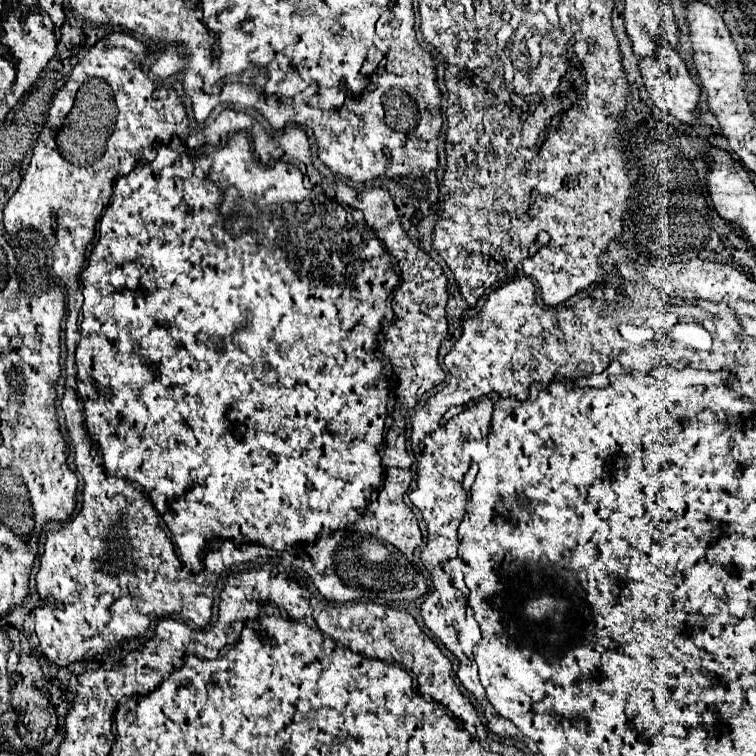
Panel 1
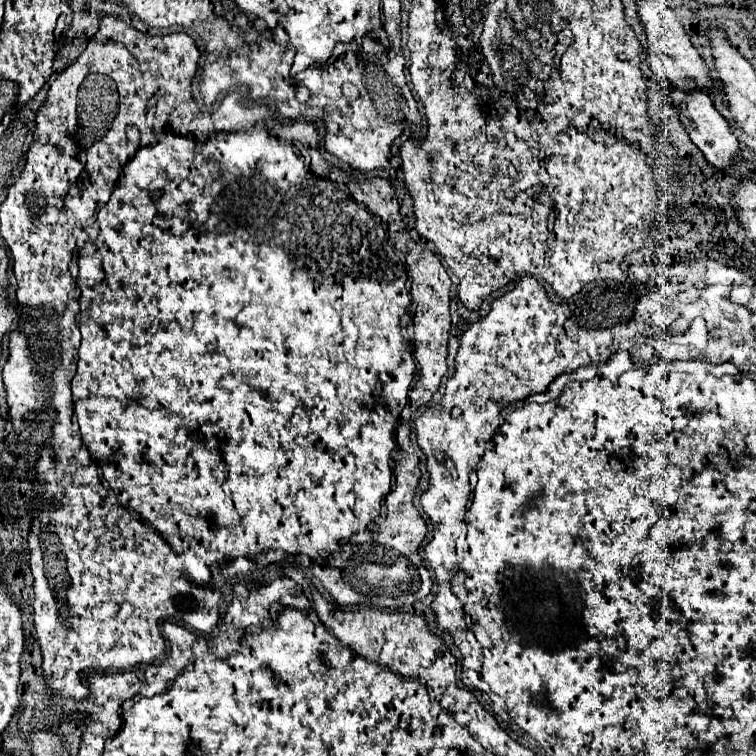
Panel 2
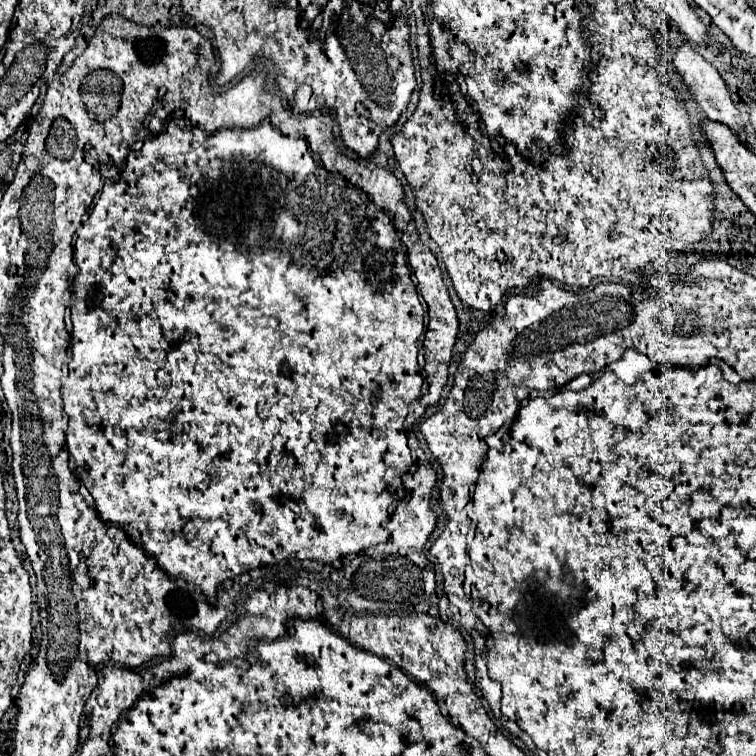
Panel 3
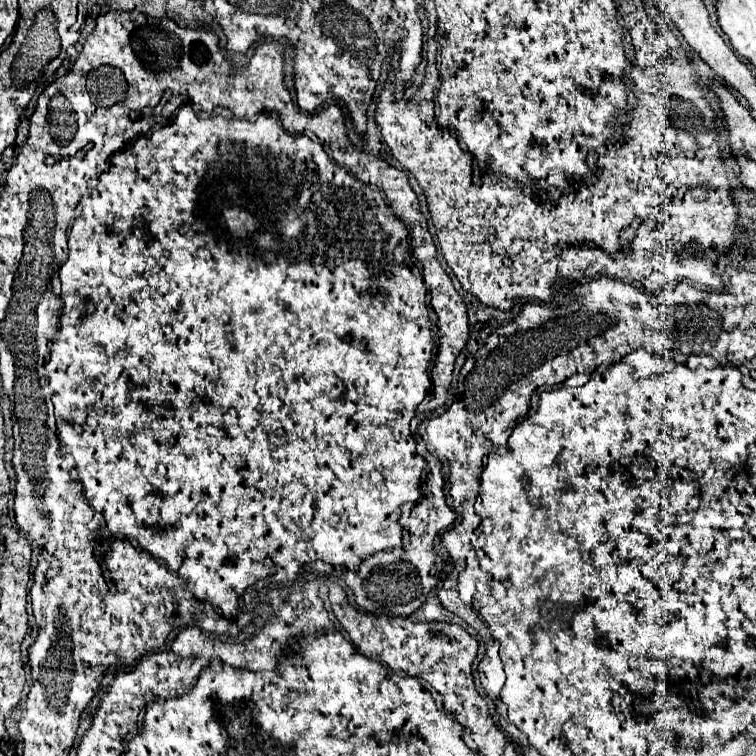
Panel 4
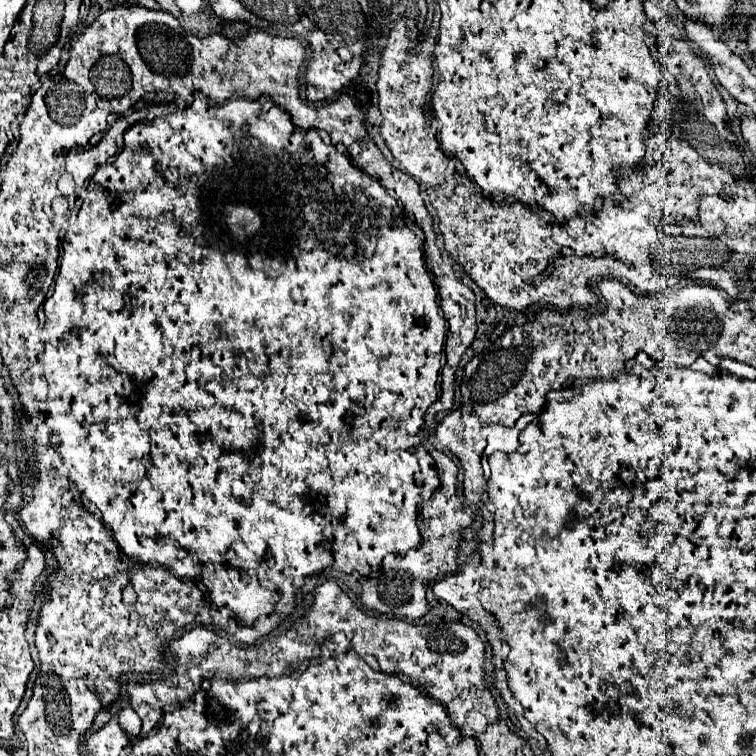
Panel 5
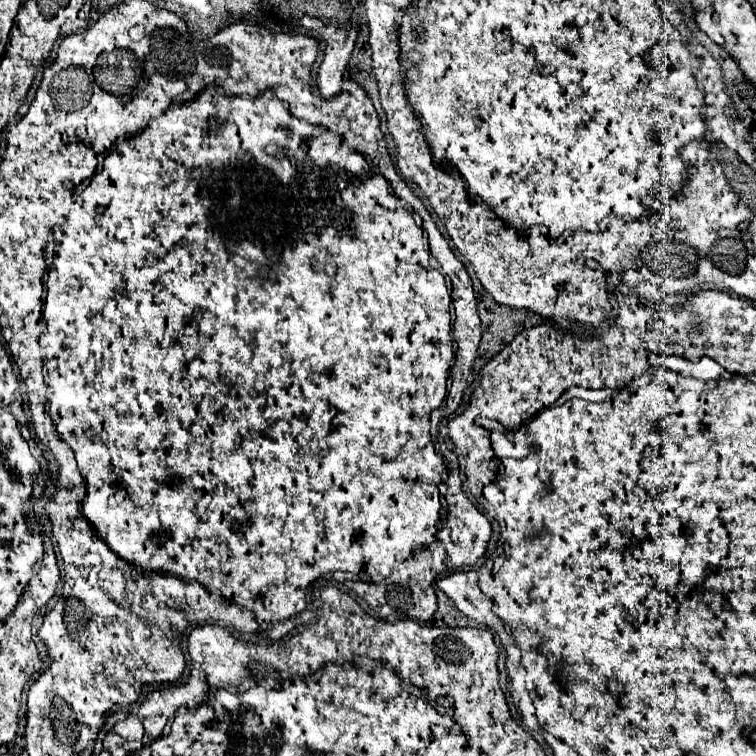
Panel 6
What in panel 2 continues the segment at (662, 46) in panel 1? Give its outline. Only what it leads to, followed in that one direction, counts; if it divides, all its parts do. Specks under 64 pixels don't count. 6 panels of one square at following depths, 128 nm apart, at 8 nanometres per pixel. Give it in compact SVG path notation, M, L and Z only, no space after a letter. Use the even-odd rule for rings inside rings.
M666 78L660 80L660 86L662 90L668 90L668 96L672 100L672 104L678 108L678 116L682 120L682 124L686 126L688 134L690 134L690 140L702 150L702 154L706 156L706 160L716 166L718 170L728 170L734 162L734 158L742 152L740 150L740 142L738 138L734 136L734 130L730 126L730 122L718 114L718 110L714 108L710 96L702 90L694 90L692 94L686 94L682 90L676 90L670 86L670 82Z

